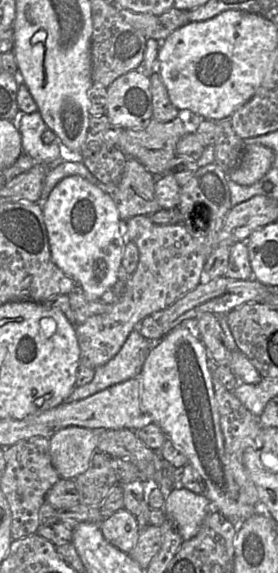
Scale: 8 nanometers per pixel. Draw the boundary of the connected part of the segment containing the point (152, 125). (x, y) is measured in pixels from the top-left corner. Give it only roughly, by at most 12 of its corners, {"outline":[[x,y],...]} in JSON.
{"outline":[[152,118],[124,129],[119,148],[158,177],[186,126]]}

